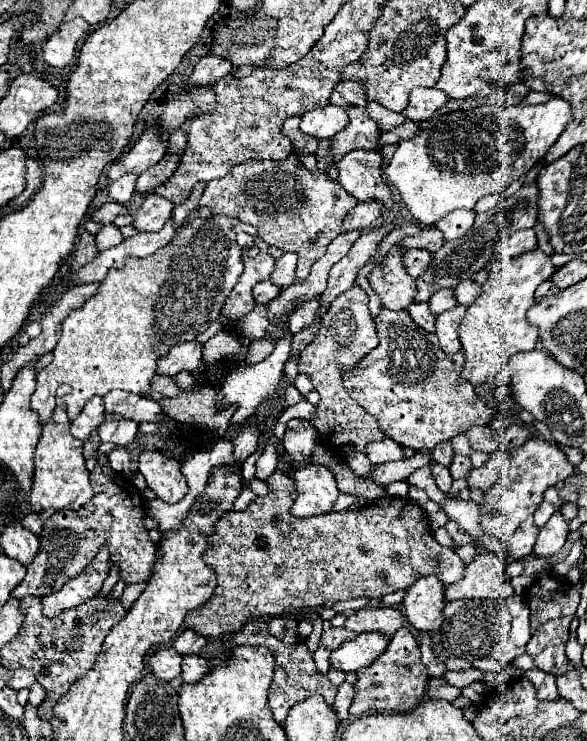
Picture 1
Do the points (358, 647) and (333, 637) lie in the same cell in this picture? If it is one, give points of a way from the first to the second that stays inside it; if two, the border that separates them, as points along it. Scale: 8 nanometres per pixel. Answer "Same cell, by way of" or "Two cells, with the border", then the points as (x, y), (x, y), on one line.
Two cells, with the border (331, 651), (336, 650), (341, 644), (343, 644), (343, 642), (353, 640), (353, 638), (356, 638), (358, 635)

